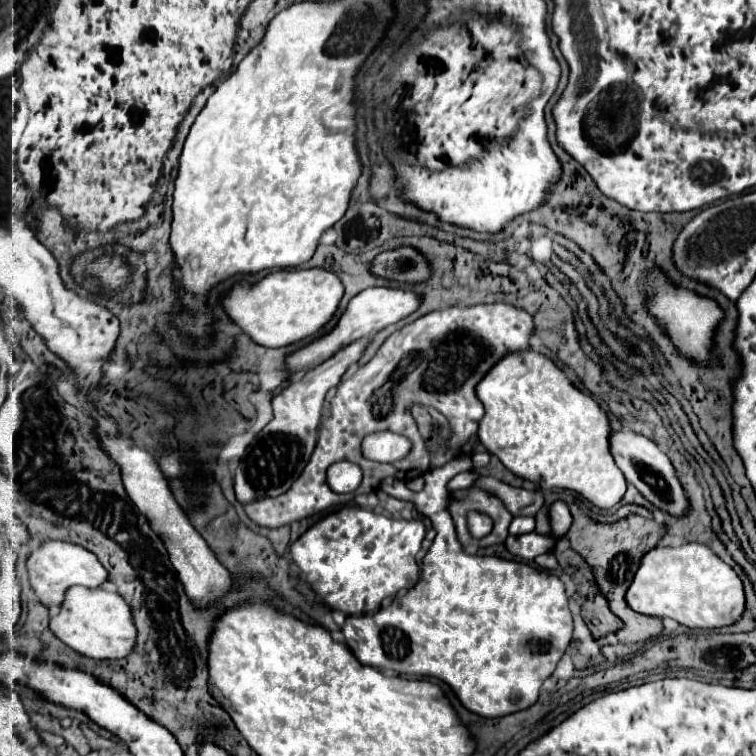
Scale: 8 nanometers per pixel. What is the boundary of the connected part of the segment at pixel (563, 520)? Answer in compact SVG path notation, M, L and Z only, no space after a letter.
M554 502L550 508L548 508L548 518L550 518L550 528L552 528L552 534L556 538L564 536L572 524L572 516L570 516L570 510L564 502Z

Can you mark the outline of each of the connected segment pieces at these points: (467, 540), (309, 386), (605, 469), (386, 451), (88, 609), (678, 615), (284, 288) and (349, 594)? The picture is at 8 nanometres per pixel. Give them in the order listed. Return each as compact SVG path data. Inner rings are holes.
M466 488L466 490L456 490L450 496L450 516L455 525L458 540L462 546L492 546L498 542L504 542L508 536L508 526L512 522L512 516L504 508L504 504L498 498L492 498L484 490L476 488ZM483 512L486 516L492 518L494 528L488 536L484 538L474 538L468 530L467 513Z
M362 338L362 340L348 344L346 348L338 350L326 362L308 370L302 378L292 380L282 392L278 392L272 398L274 418L262 428L262 432L246 448L246 454L240 462L240 466L236 468L234 490L236 490L238 502L248 504L256 498L280 496L294 484L294 480L302 474L304 466L310 462L310 456L316 448L318 426L320 426L320 418L322 418L322 402L324 402L326 392L330 388L338 386L342 374L354 362L358 362L362 358L362 354L370 342L372 342L372 338Z
M528 350L528 352L520 352L520 354L508 354L508 358L502 358L488 374L486 378L480 382L480 386L476 388L476 394L480 398L480 402L484 404L486 408L486 414L482 418L482 424L480 424L480 430L478 430L478 438L480 438L480 444L494 456L500 458L500 462L516 476L524 478L524 480L530 480L530 482L538 482L542 484L544 482L544 488L564 488L564 490L572 490L572 492L578 492L580 496L584 496L588 502L592 502L594 506L602 508L602 510L608 510L612 506L616 506L622 498L624 498L624 492L626 492L626 478L624 474L618 470L618 466L614 464L612 456L610 456L610 450L608 450L608 434L610 434L610 428L608 428L608 416L600 410L600 406L586 394L582 394L578 388L574 388L568 378L564 376L564 372L552 362L548 360L546 356L534 352L534 350Z
M374 432L368 434L362 442L362 454L368 460L382 462L382 464L392 464L402 458L406 458L412 450L412 442L394 432Z
M72 586L66 592L66 598L60 604L58 612L52 612L50 616L50 630L76 652L96 660L124 658L136 642L136 626L132 622L130 606L118 592L104 588Z
M704 544L652 548L626 592L634 612L658 618L672 618L688 628L720 628L740 620L744 612L744 586L740 576Z
M306 268L306 270L288 270L288 272L272 272L262 278L258 284L248 286L248 282L238 281L223 296L221 304L226 308L228 316L260 346L266 348L284 348L296 344L304 338L318 334L336 314L340 300L344 296L344 284L340 278L324 268Z
M344 506L310 526L290 546L290 554L326 606L348 614L366 614L378 610L386 596L418 582L414 558L424 536L422 520L398 520L358 506Z

